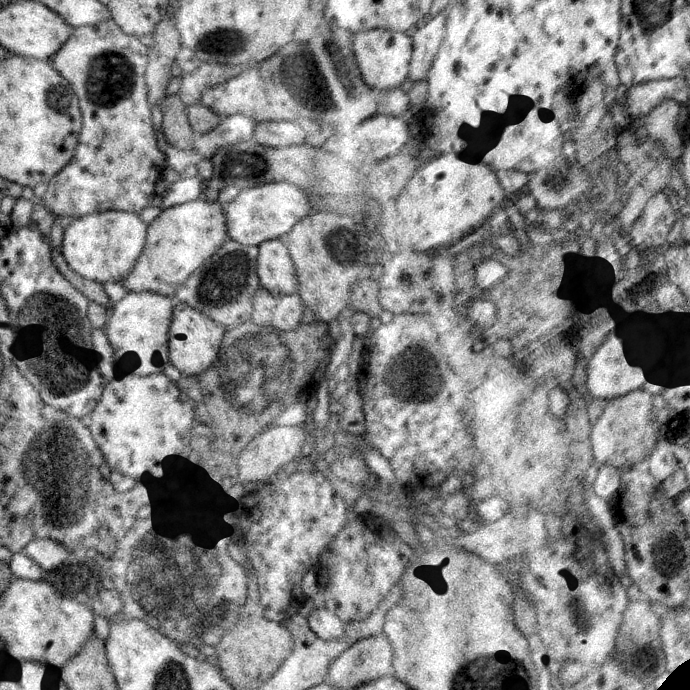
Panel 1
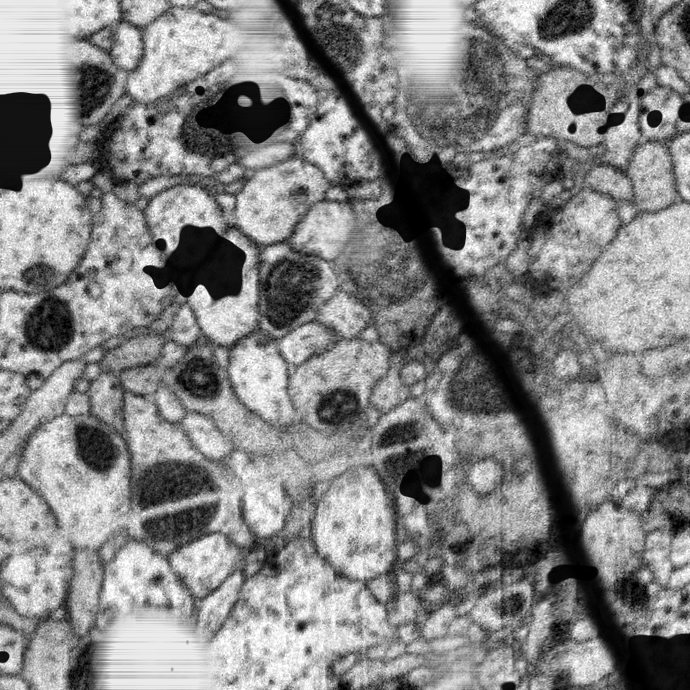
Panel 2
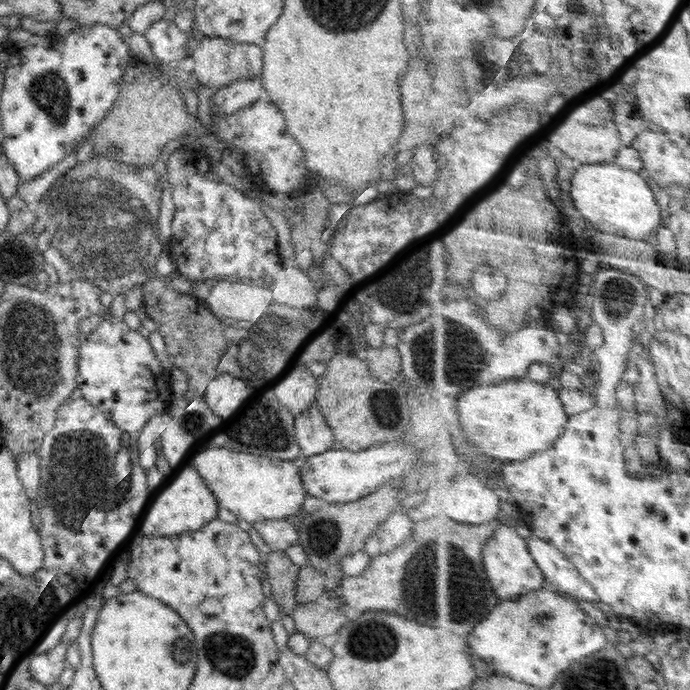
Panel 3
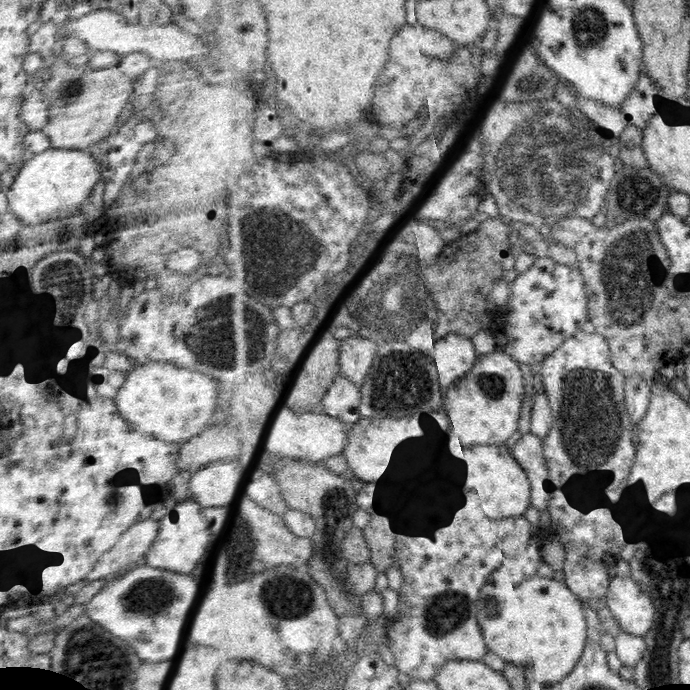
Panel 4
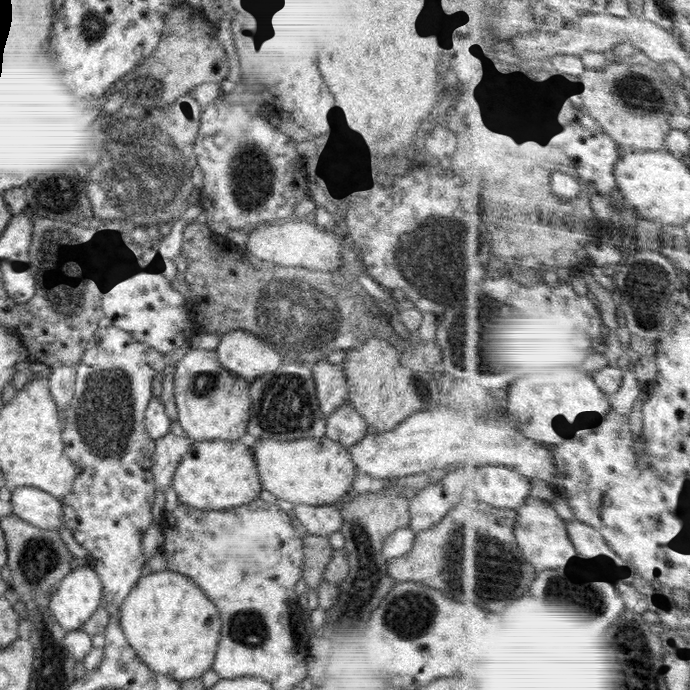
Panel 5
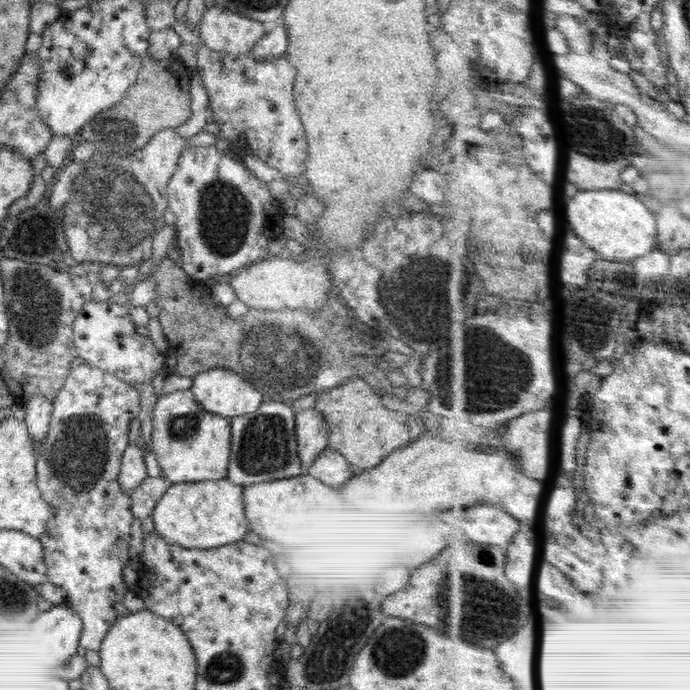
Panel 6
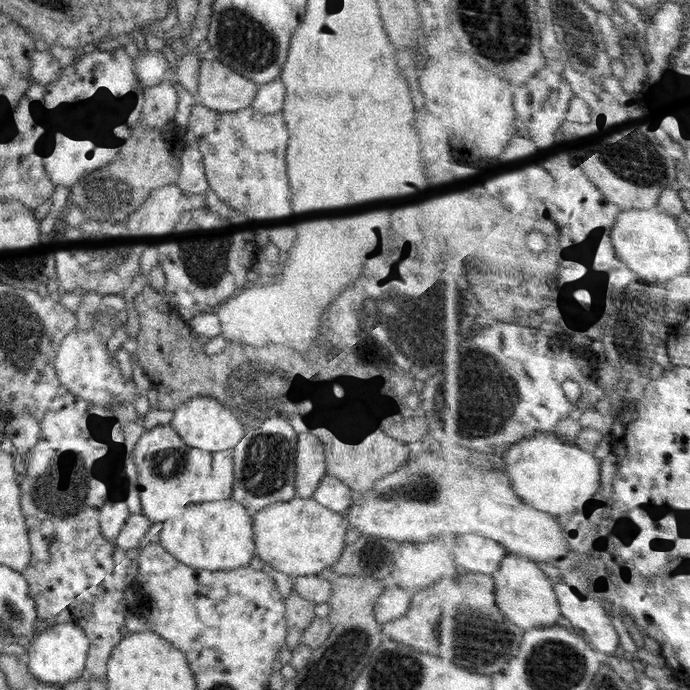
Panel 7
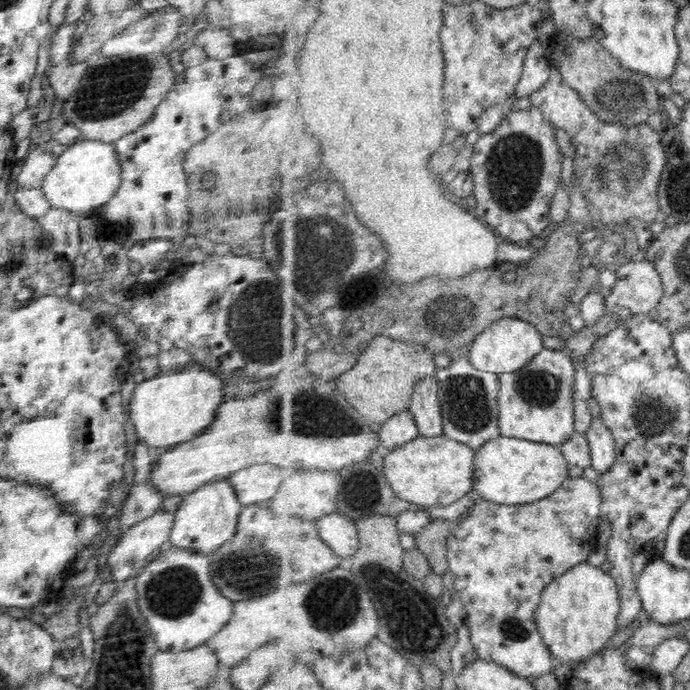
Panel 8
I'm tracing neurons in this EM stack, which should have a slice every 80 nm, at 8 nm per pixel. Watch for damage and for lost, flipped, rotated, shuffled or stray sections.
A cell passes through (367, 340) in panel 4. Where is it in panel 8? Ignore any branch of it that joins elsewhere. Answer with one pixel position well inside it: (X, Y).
(423, 405)

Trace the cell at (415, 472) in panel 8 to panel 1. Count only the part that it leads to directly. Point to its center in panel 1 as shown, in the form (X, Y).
(181, 237)

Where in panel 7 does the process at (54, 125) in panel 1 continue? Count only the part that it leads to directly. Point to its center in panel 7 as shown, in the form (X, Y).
(148, 679)

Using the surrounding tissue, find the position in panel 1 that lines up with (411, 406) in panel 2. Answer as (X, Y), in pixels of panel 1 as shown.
(388, 304)

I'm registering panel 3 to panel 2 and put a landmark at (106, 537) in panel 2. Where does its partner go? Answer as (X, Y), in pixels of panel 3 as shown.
(457, 658)

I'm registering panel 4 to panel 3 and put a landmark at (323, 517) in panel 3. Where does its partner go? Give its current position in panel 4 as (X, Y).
(337, 478)

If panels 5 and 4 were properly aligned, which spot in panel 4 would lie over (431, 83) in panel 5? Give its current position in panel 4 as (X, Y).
(270, 76)

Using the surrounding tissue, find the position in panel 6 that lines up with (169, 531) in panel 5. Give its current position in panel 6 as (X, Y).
(146, 573)

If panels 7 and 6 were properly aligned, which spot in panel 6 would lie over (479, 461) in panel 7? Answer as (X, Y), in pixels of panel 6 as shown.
(489, 434)

